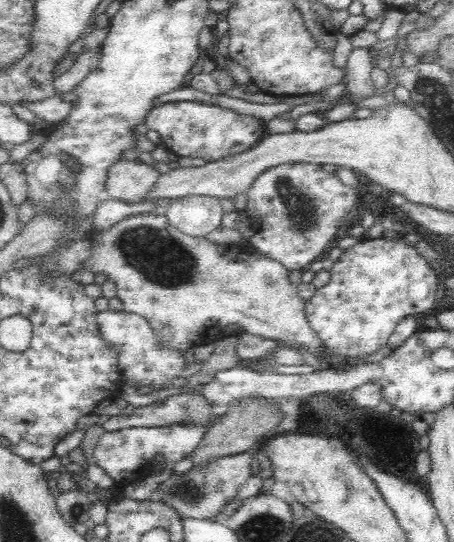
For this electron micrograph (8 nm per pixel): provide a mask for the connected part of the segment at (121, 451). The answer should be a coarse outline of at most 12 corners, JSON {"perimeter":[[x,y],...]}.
{"perimeter":[[212,425],[107,431],[93,462],[117,486],[127,473],[191,456]]}

